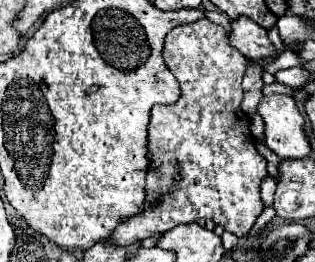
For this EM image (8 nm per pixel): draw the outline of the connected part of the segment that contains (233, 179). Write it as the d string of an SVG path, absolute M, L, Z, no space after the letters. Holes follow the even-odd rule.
M202 18L192 24L176 26L166 34L164 62L180 82L182 96L176 104L152 108L152 118L148 126L148 146L152 152L152 166L150 166L152 170L148 170L146 178L148 206L144 208L142 214L118 226L110 242L120 246L132 244L136 240L152 236L154 232L168 232L180 224L192 224L196 222L196 218L210 218L216 224L224 226L224 230L234 232L236 236L244 236L254 226L254 222L264 209L260 185L264 176L267 176L266 164L268 164L266 158L256 150L254 140L250 138L248 118L240 108L242 104L240 82L246 72L246 58L236 48L230 46L228 32L222 26ZM174 172L180 172L184 178L180 186L172 186Z

